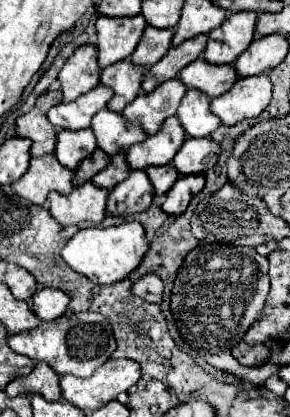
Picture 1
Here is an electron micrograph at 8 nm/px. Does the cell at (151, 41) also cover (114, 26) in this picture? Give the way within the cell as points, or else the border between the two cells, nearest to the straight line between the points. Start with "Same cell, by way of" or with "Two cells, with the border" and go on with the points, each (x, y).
Two cells, with the border (130, 58), (130, 56), (133, 54), (133, 51), (137, 48), (137, 45), (141, 40), (142, 34), (145, 32), (145, 29), (148, 26)

